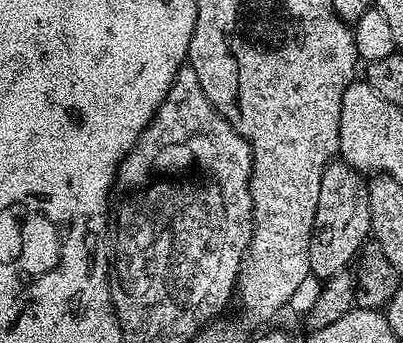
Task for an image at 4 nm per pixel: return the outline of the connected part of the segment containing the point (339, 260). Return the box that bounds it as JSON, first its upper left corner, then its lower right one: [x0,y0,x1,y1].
[309,158,371,282]

